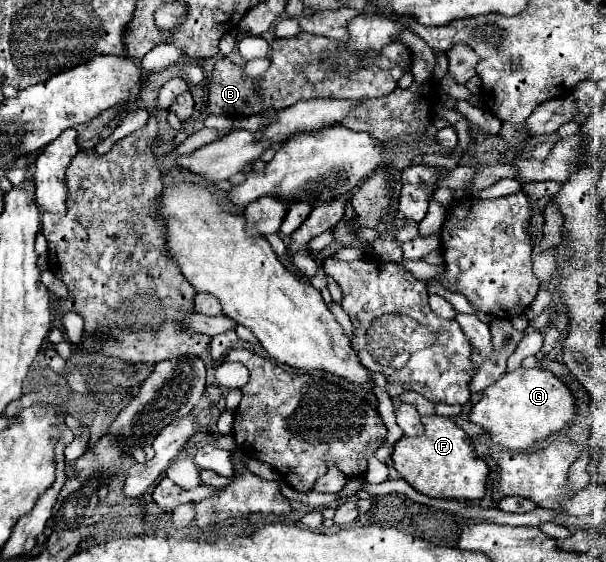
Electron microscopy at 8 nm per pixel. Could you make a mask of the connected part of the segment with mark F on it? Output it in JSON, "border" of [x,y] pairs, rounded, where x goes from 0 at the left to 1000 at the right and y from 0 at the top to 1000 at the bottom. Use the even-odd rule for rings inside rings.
{"border":[[[698,742],[701,770],[688,778],[662,778],[649,802],[649,831],[691,877],[718,888],[787,891],[800,881],[807,831],[784,810],[774,774],[741,742]]]}

